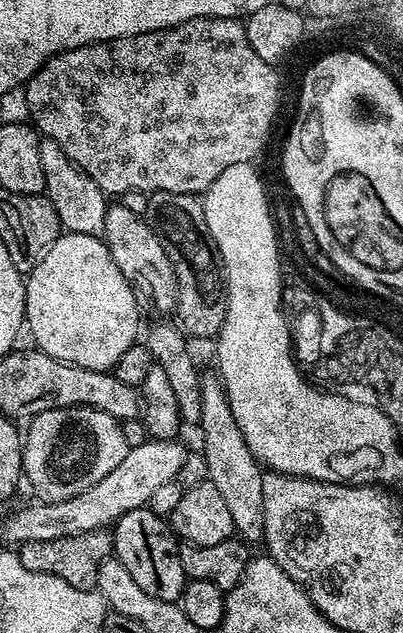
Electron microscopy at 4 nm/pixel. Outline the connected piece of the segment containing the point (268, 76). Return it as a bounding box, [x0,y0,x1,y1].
[25,16,282,198]

